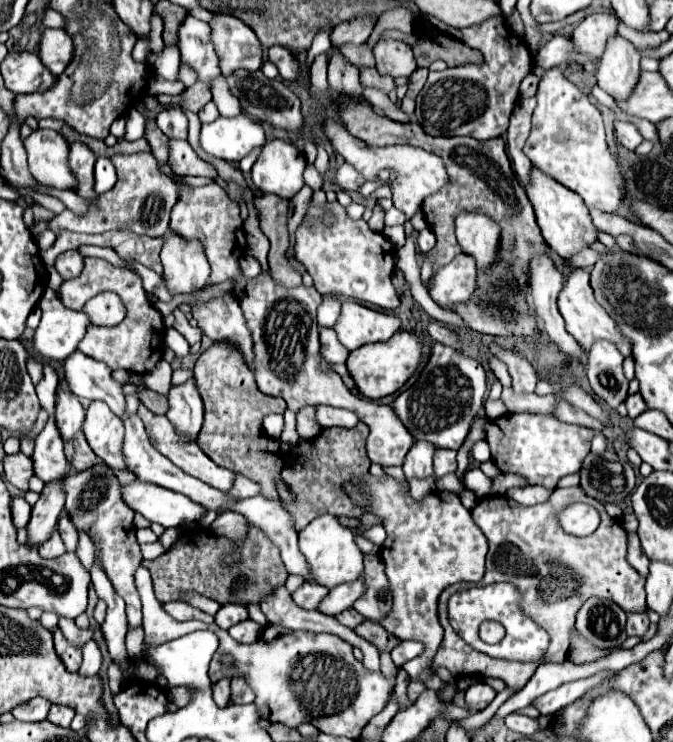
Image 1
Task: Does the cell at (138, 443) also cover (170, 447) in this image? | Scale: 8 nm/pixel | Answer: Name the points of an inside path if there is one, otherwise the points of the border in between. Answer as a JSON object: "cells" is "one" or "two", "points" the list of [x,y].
{"cells":"two","points":[[137,415],[142,419],[154,448],[160,454],[169,458],[186,474],[196,478]]}

